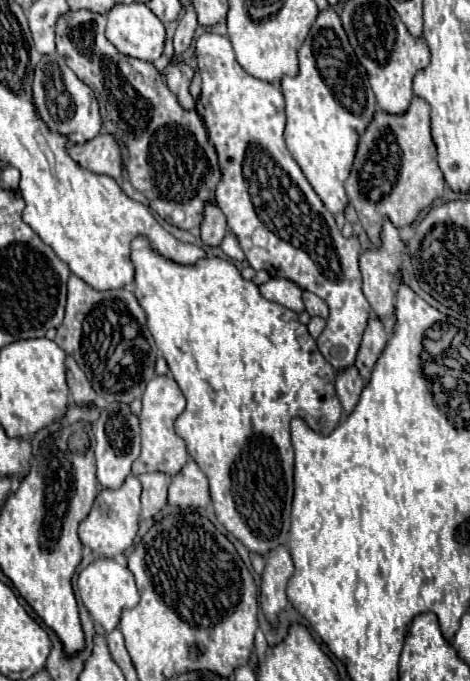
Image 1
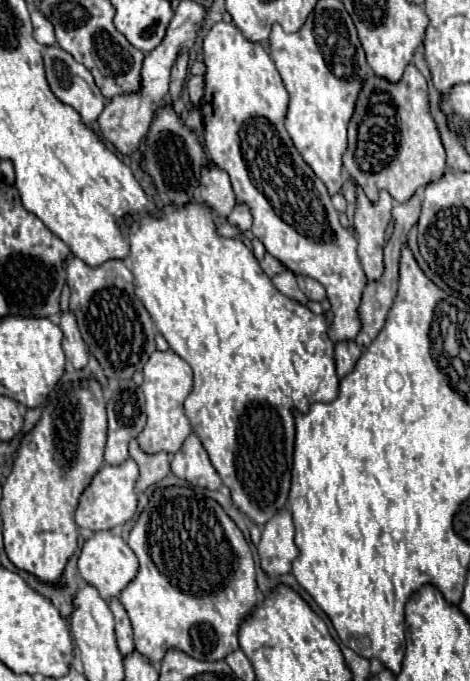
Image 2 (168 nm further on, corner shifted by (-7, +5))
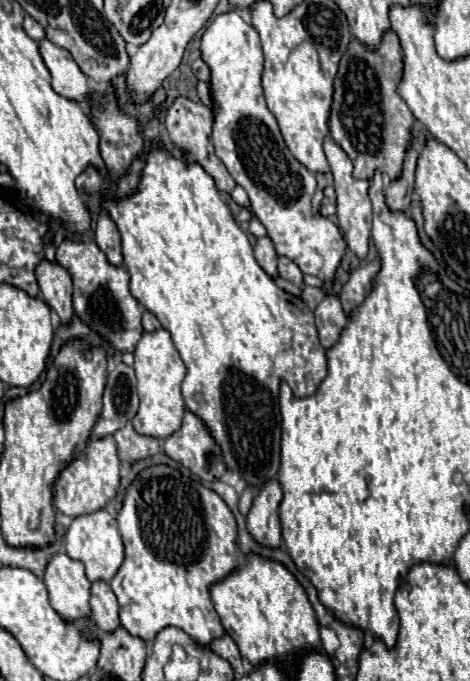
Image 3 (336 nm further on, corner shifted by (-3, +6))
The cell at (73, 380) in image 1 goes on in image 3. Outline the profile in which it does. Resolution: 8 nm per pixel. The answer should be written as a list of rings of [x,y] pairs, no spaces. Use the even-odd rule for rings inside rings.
[[[44,259],[44,263],[36,267],[36,279],[42,299],[58,313],[62,323],[70,323],[74,309],[72,309],[72,277],[68,275],[68,271],[58,263]]]

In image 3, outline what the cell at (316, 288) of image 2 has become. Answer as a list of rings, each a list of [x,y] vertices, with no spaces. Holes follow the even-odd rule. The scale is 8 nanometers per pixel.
[[[280,257],[280,259],[278,259],[278,271],[280,271],[280,277],[282,277],[282,279],[292,281],[294,285],[302,287],[302,271],[296,267],[296,263],[292,263],[292,259]]]

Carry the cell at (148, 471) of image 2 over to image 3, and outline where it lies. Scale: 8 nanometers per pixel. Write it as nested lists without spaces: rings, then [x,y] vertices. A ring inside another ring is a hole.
[[[130,421],[126,423],[126,427],[116,431],[114,439],[118,445],[118,457],[120,457],[122,465],[132,465],[134,461],[146,459],[160,451],[160,441],[156,437],[138,435]]]

